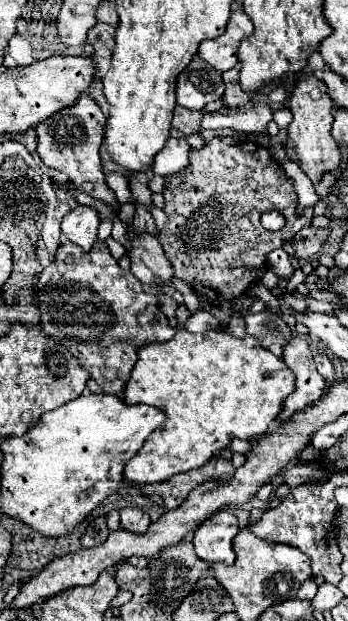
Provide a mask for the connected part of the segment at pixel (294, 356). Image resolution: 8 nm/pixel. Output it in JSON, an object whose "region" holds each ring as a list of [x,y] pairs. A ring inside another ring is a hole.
{"region":[[[292,335],[290,341],[284,345],[284,355],[282,357],[284,357],[286,365],[296,375],[296,389],[286,399],[286,407],[282,409],[282,417],[278,417],[278,421],[286,421],[296,411],[306,409],[316,399],[320,399],[324,389],[326,389],[326,381],[316,371],[316,365],[314,365],[312,353],[310,353],[310,345],[304,337]]]}

